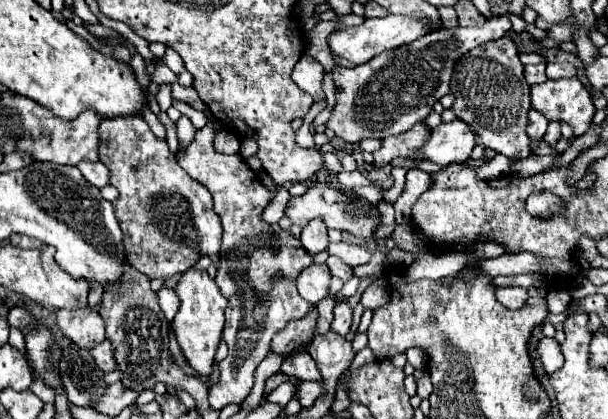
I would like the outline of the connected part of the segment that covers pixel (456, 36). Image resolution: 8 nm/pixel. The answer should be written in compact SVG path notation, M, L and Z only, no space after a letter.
M488 17L484 25L436 29L408 45L390 49L390 53L376 55L358 67L336 65L332 71L336 107L326 127L336 131L336 135L348 143L368 137L384 139L412 129L432 113L436 101L450 93L450 77L456 59L482 43L502 39L510 29L512 23L508 17Z

